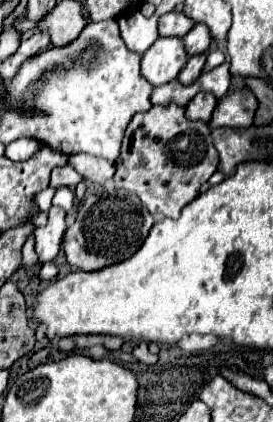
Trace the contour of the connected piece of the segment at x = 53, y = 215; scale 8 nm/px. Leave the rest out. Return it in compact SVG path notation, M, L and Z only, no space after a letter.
M51 206L47 214L49 214L47 224L35 230L35 250L39 254L39 262L43 262L43 264L55 260L55 256L61 248L63 234L67 230L65 210L61 210L57 206Z

